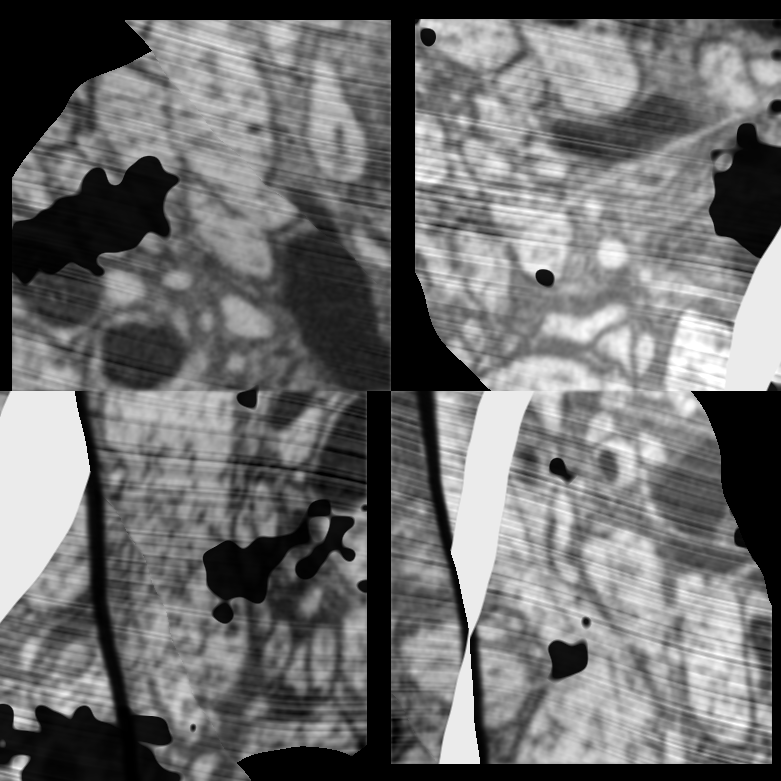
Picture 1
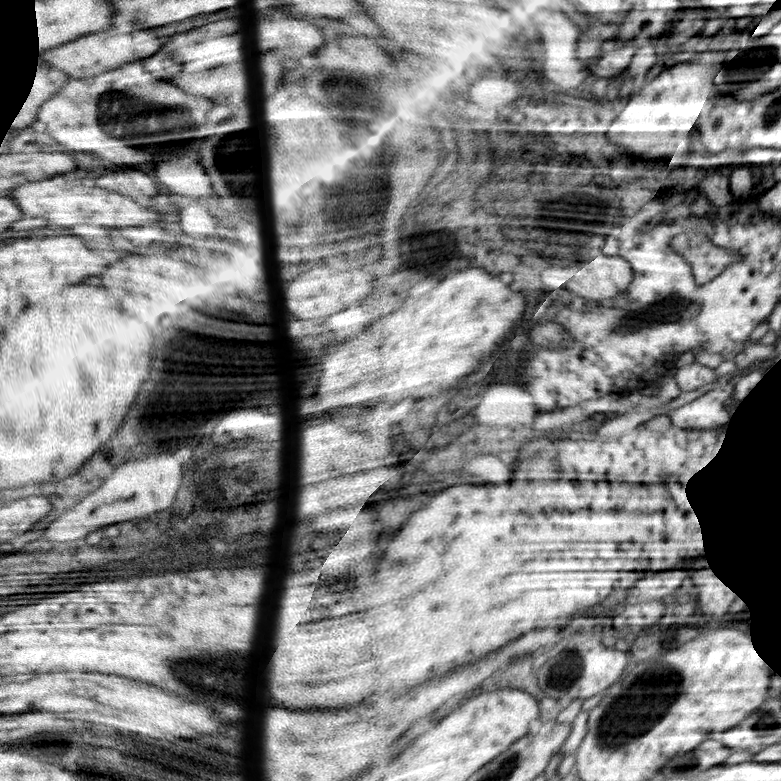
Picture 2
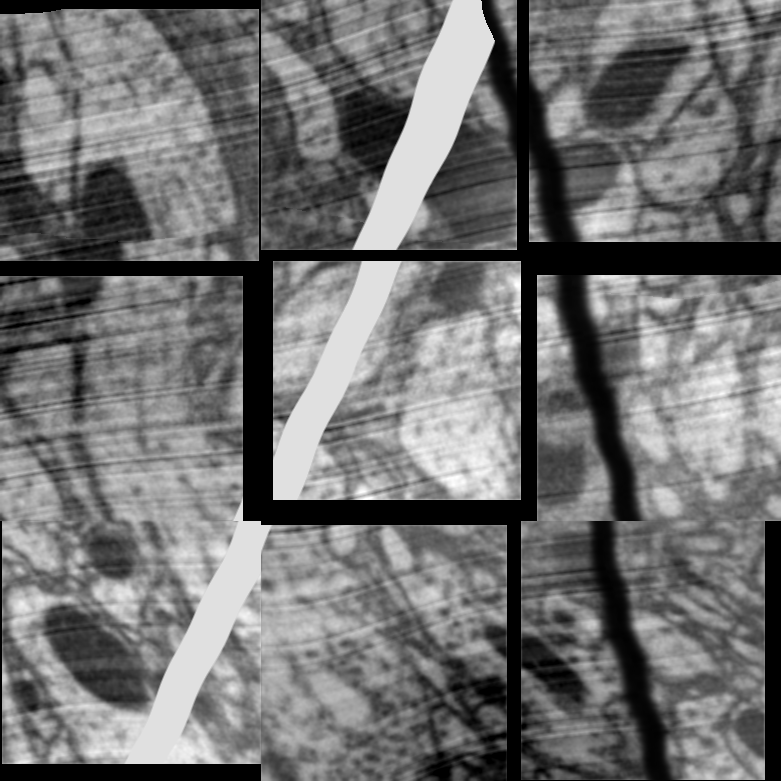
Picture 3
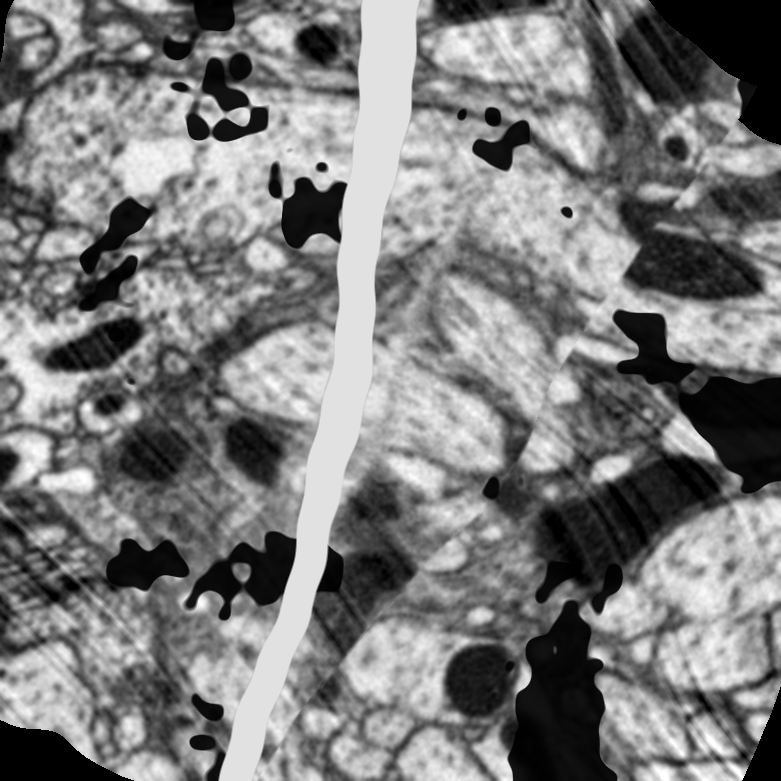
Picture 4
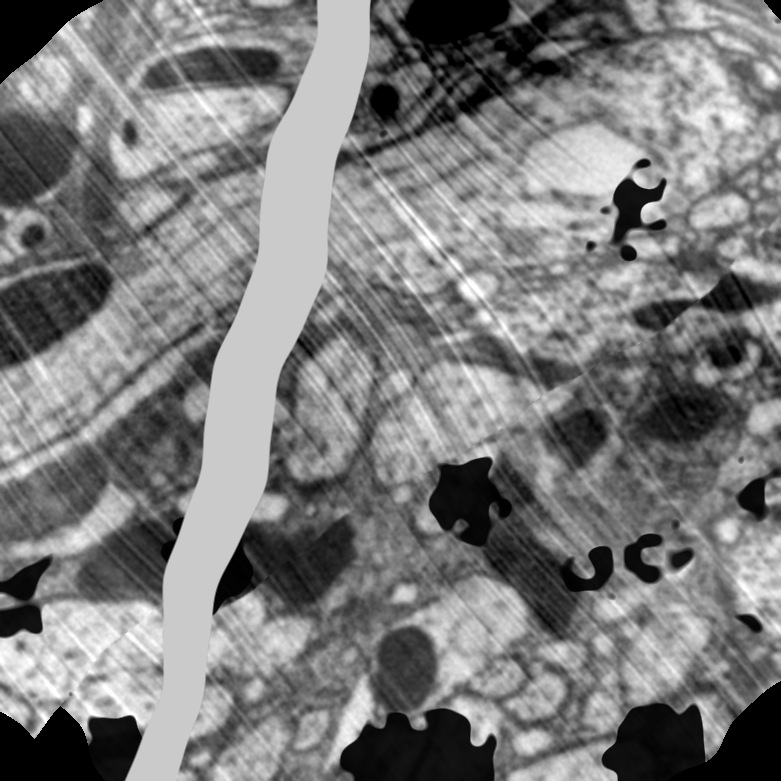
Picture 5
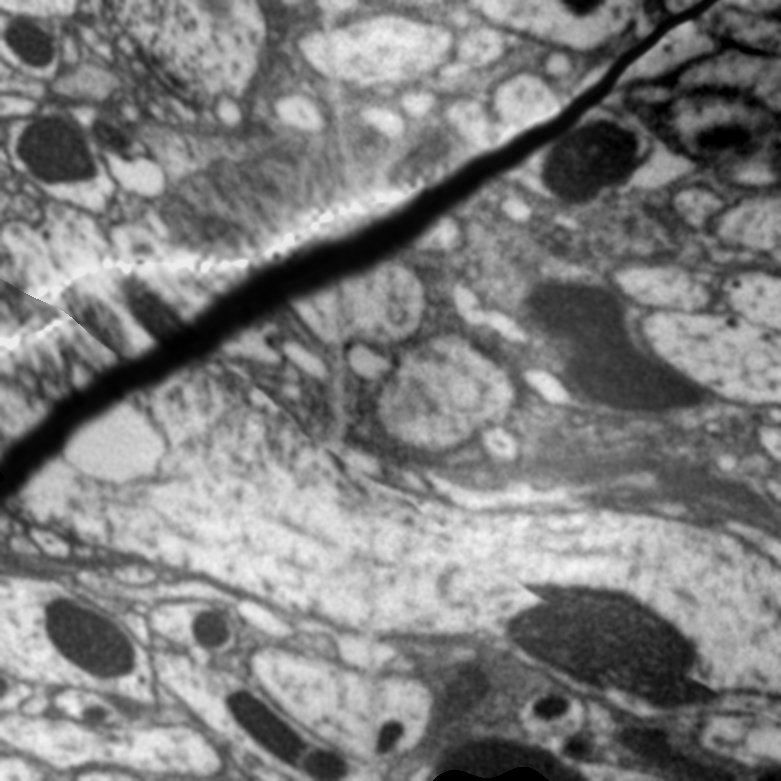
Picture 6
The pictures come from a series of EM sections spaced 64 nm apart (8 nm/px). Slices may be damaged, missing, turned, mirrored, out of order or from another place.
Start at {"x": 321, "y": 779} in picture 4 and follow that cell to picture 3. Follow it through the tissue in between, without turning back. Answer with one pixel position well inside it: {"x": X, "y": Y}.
{"x": 709, "y": 315}

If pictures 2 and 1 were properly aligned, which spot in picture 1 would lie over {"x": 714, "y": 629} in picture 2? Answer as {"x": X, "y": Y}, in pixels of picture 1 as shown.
{"x": 327, "y": 579}

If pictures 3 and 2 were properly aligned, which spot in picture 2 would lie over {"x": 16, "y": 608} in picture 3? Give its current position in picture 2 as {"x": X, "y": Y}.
{"x": 604, "y": 767}

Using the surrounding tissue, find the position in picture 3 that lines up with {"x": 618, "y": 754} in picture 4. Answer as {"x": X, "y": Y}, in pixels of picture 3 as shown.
{"x": 570, "y": 1}

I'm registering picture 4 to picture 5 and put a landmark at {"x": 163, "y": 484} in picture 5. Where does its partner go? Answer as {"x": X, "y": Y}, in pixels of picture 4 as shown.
{"x": 637, "y": 440}

